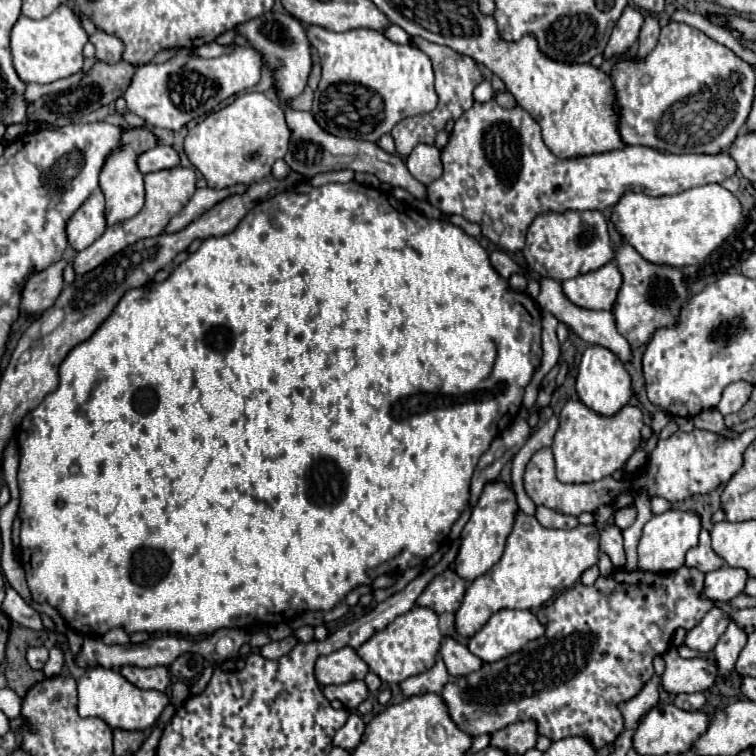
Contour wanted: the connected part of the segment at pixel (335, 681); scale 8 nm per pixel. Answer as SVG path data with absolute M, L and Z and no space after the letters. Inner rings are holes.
M343 647L329 655L321 655L315 663L315 679L319 685L339 685L363 679L369 673L367 663L351 647Z

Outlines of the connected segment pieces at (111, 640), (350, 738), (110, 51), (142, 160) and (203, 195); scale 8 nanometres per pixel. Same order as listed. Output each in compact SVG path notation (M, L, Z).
M113 628L102 636L102 640L107 645L126 645L130 643L130 637L122 628Z
M351 713L349 719L347 719L347 723L335 733L333 745L341 747L341 749L347 749L347 751L353 751L359 745L359 741L361 741L363 729L365 729L365 725L363 725L361 717L355 715L355 713Z
M97 29L93 35L89 35L89 41L95 45L95 57L103 63L119 63L121 61L121 55L125 51L125 45L119 37L115 35L109 35L101 29Z
M155 145L153 149L143 151L137 157L137 167L143 175L151 173L151 171L171 169L171 167L177 167L177 165L179 165L179 155L167 145Z
M229 187L223 191L215 191L215 189L197 189L195 195L191 197L191 201L169 221L169 225L165 227L165 233L175 233L181 231L183 227L187 227L187 223L195 221L199 215L203 215L203 211L209 211L215 203L219 203L219 199L225 199L231 193L241 193L245 187Z

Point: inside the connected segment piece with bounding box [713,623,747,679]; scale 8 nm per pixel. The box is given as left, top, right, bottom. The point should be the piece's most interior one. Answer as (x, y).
(726, 652)

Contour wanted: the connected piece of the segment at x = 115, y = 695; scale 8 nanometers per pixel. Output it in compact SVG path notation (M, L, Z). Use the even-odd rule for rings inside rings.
M105 667L87 669L81 679L77 681L79 691L79 715L81 717L99 717L109 727L125 729L125 731L143 731L151 727L165 705L169 705L169 697L161 691L141 691L139 687L131 685L121 673Z

